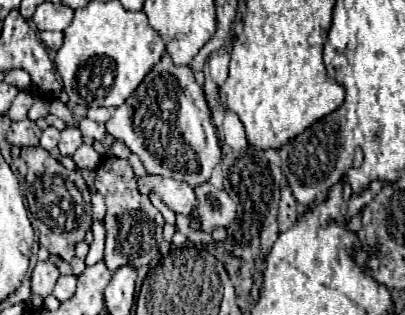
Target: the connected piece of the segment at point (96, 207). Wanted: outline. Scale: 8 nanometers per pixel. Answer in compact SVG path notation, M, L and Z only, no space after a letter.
M88 186L88 192L90 192L90 196L92 196L92 212L94 212L94 218L102 218L102 216L104 216L104 210L106 210L104 198L102 198L92 186Z

